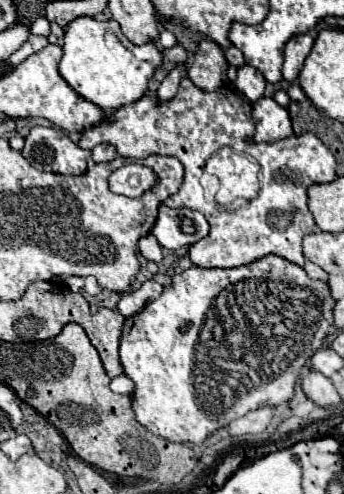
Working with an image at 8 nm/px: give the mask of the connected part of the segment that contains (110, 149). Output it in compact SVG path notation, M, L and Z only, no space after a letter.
M99 144L93 148L91 154L93 154L95 162L111 162L117 156L117 150L111 144Z

